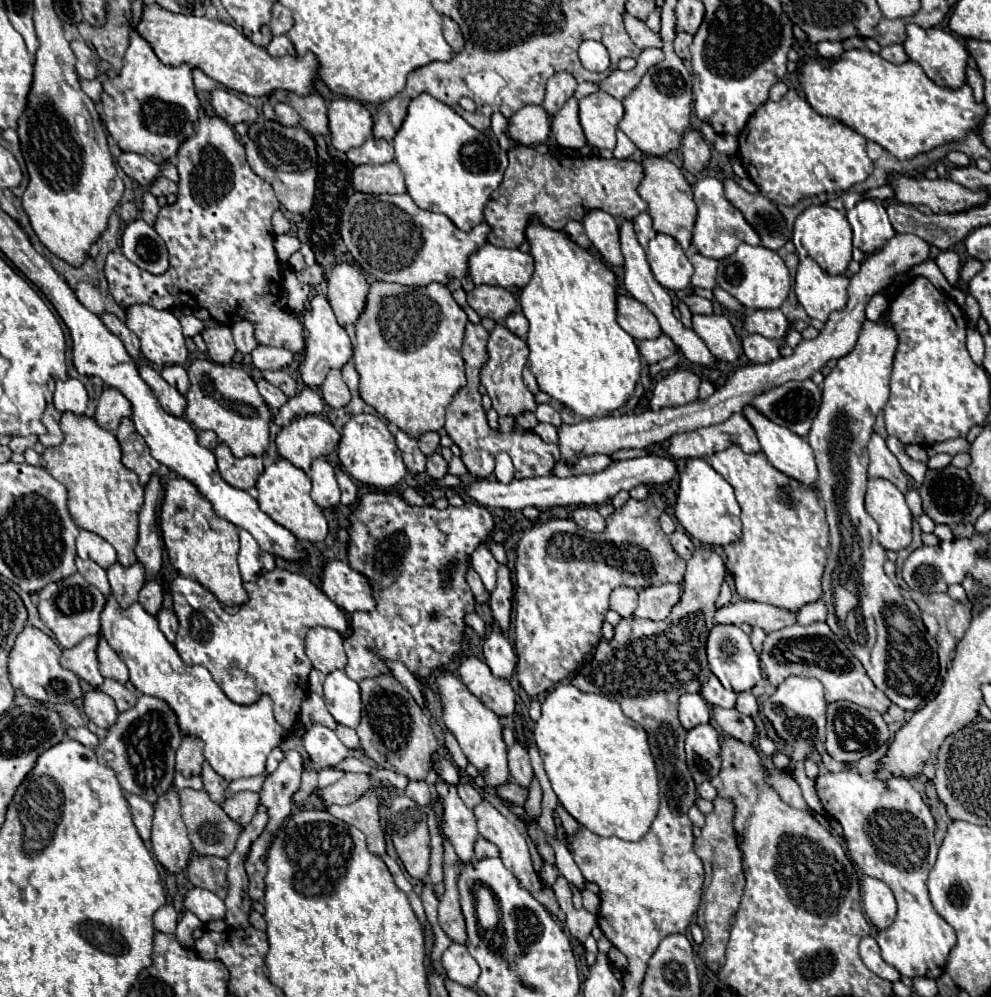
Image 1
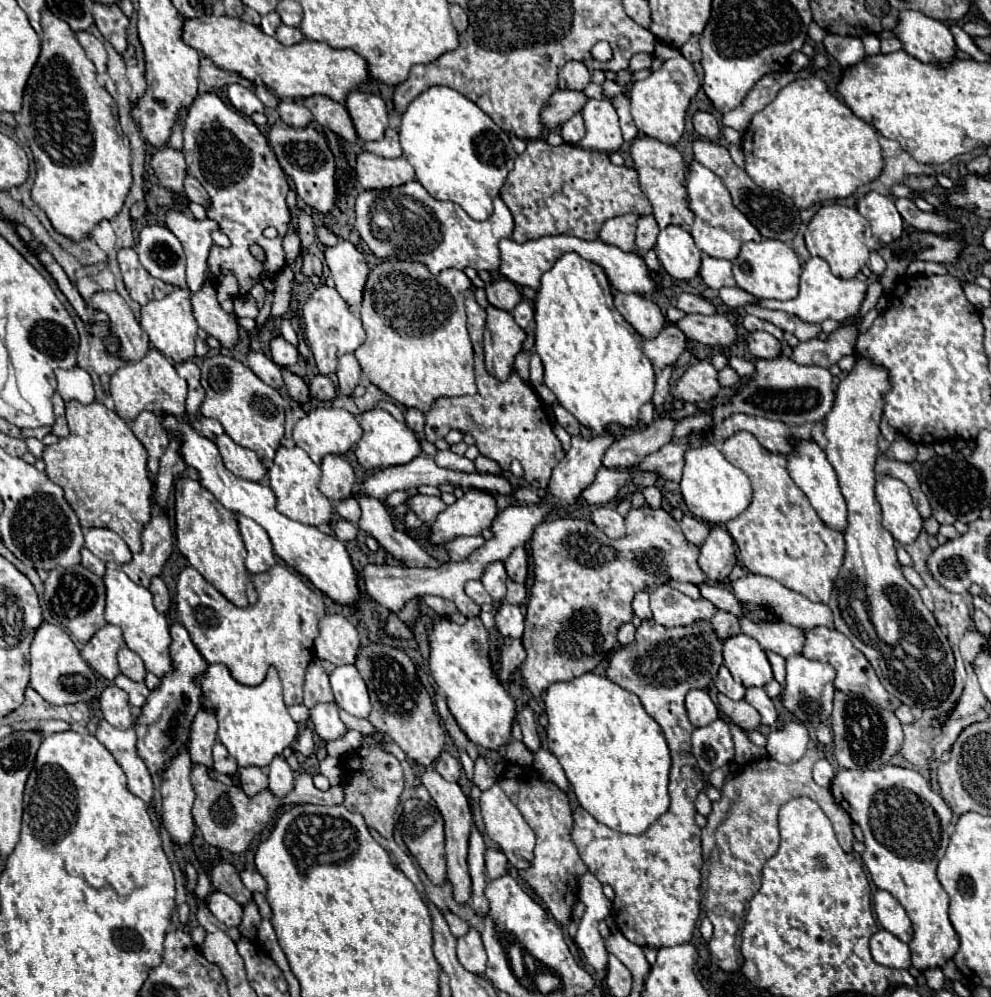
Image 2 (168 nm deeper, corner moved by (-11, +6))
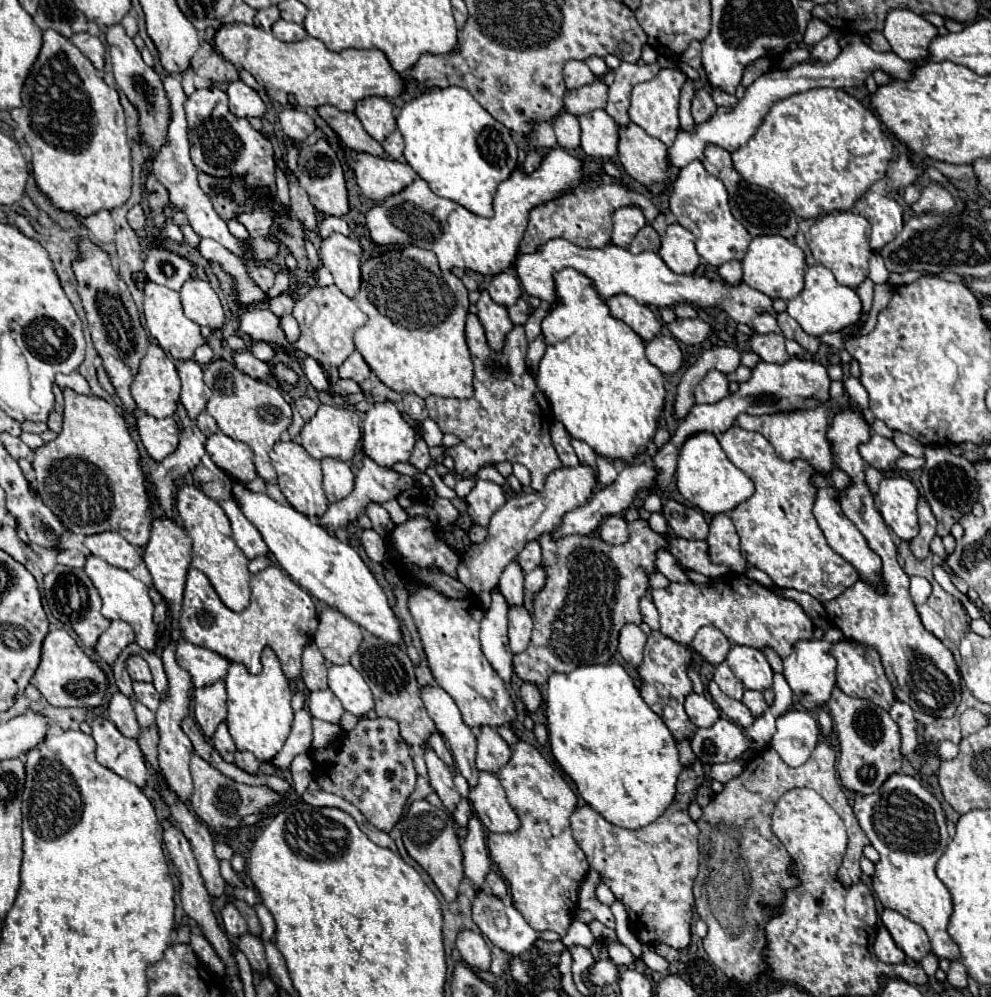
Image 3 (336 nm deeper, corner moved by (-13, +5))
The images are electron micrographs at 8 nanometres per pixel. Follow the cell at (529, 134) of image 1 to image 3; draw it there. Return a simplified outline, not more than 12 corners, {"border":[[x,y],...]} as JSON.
{"border":[[601,79],[571,89],[565,111],[583,115],[605,109],[607,85]]}

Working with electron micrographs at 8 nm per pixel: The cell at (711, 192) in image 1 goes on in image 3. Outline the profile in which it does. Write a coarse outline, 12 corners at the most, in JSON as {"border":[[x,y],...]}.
{"border":[[691,161],[669,211],[709,265],[741,261],[751,237],[725,185]]}

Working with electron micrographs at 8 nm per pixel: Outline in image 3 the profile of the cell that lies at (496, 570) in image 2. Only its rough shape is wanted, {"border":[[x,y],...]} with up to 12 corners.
{"border":[[499,591],[481,621],[481,651],[505,685],[513,677],[507,603]]}

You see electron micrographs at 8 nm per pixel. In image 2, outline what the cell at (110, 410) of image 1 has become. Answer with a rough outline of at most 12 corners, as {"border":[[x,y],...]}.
{"border":[[155,348],[111,376],[123,420],[185,416],[187,382]]}

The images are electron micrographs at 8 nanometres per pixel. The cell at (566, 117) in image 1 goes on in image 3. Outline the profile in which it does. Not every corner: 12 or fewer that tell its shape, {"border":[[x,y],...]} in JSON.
{"border":[[561,111],[553,119],[557,143],[579,149],[581,127],[575,115]]}

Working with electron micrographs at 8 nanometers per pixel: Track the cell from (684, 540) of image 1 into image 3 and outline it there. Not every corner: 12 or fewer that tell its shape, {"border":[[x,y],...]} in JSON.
{"border":[[663,499],[661,513],[673,535],[707,539],[701,511]]}

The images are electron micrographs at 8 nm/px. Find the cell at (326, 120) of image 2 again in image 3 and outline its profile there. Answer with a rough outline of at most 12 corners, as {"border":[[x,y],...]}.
{"border":[[323,105],[317,113],[355,149],[387,159],[355,113]]}

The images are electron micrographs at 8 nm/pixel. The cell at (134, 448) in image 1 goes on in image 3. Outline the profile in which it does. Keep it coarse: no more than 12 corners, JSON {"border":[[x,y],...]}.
{"border":[[173,417],[137,419],[147,453],[159,463],[177,449]]}

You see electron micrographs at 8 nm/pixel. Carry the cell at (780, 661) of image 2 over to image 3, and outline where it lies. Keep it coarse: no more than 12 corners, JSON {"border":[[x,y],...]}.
{"border":[[781,673],[775,701],[751,727],[719,719],[691,739],[701,763],[727,763],[769,745],[793,693]]}

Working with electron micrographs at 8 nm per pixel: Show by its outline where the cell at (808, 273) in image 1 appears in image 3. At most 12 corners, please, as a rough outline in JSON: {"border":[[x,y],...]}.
{"border":[[823,265],[807,267],[787,313],[807,335],[841,331],[861,299]]}

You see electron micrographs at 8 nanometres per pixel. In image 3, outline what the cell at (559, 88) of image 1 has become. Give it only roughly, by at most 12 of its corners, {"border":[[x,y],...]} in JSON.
{"border":[[569,61],[563,67],[567,89],[595,81],[585,61]]}

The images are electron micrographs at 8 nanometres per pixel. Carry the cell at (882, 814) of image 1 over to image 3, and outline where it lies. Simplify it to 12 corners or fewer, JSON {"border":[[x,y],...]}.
{"border":[[895,773],[853,811],[881,855],[873,889],[927,931],[939,959],[953,901],[935,875],[949,843],[939,801]]}

